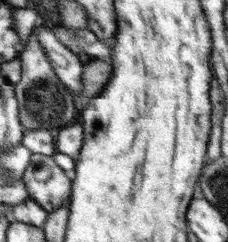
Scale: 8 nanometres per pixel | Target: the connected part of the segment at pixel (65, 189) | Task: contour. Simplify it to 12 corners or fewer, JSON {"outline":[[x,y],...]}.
{"outline":[[32,153],[23,180],[48,213],[68,201],[73,179]]}

